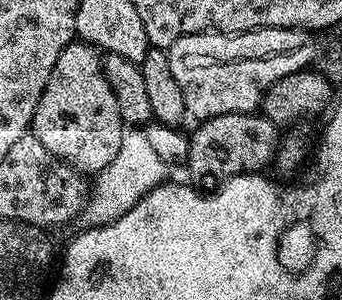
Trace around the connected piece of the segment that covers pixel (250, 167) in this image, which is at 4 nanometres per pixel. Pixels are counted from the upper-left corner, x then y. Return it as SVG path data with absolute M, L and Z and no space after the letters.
M257 112L252 113L229 113L228 115L216 115L205 118L198 130L190 133L190 150L188 159L184 162L185 168L190 168L189 180L193 182L199 190L217 190L225 181L232 179L241 173L256 173L265 170L265 165L275 160L280 144L279 126L274 125Z

